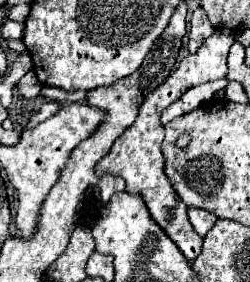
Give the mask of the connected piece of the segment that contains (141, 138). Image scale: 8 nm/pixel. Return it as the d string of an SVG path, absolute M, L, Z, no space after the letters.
M216 30L210 38L206 38L202 42L202 46L198 48L198 54L188 54L184 60L180 60L178 70L174 70L156 90L152 90L146 96L144 104L140 106L136 122L124 132L124 136L120 136L114 142L110 154L106 158L102 158L98 164L98 176L118 174L126 180L128 192L142 194L142 198L146 200L146 206L150 210L150 216L176 242L176 246L180 248L180 252L186 256L188 262L198 258L198 254L202 250L202 238L192 228L188 214L186 214L188 208L178 198L178 194L174 194L174 188L170 186L170 180L164 174L164 156L160 152L160 144L164 140L164 128L160 124L160 114L164 108L168 108L172 102L176 102L180 98L180 94L184 94L188 88L210 82L210 80L226 78L226 72L228 72L226 58L228 58L228 50L232 44L234 44L234 34L230 30Z

